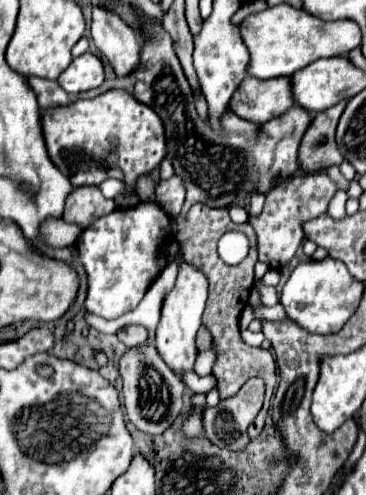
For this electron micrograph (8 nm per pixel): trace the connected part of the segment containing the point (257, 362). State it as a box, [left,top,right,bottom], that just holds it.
[172,205,278,439]

